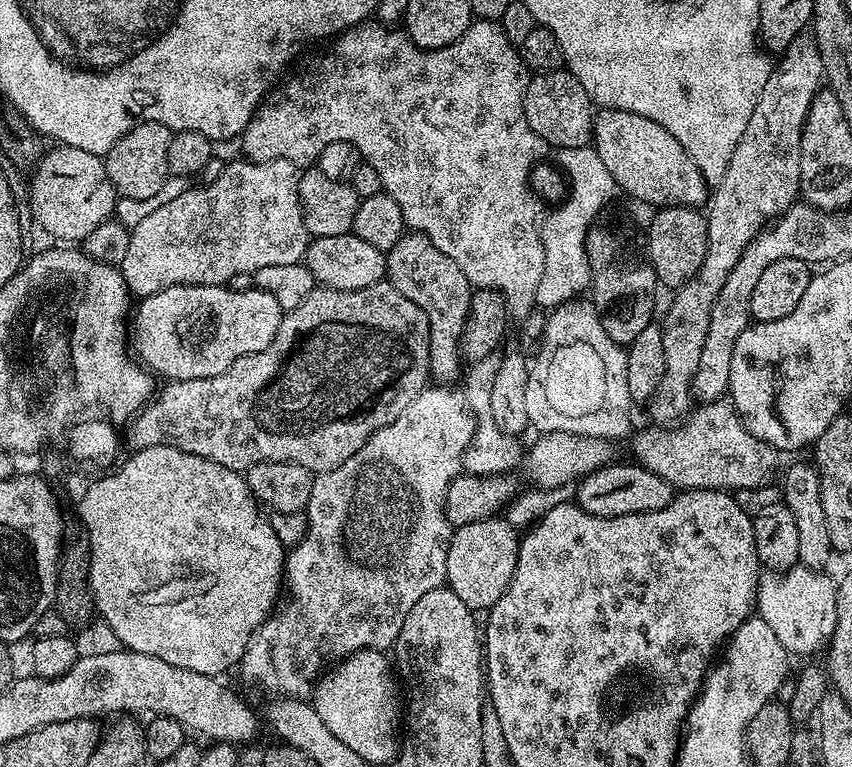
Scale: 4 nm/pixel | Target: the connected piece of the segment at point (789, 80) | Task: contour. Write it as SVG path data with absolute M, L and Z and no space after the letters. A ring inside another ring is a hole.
M801 34L794 38L794 42L790 42L790 46L779 60L773 67L770 78L766 78L766 86L762 86L758 106L754 106L754 114L750 114L750 122L746 122L746 130L742 130L742 138L738 146L734 146L734 154L730 154L730 166L726 174L722 174L719 184L715 185L707 201L708 241L702 266L698 266L698 270L685 284L675 289L673 296L676 297L669 302L668 313L665 314L664 320L662 319L662 347L666 353L666 370L662 374L662 382L658 382L658 390L646 404L649 414L652 415L653 425L672 426L689 415L694 404L692 383L698 370L702 345L706 343L706 334L710 330L710 314L714 310L718 294L722 294L722 286L726 286L726 278L730 278L734 266L738 266L742 254L760 235L765 225L791 208L800 196L802 130L804 121L808 119L808 108L812 105L816 93L821 91L822 81L825 79L815 35Z

